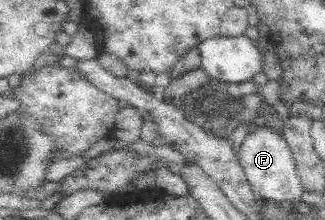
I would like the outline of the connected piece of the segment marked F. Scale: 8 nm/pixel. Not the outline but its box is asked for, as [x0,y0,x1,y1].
[236,127,302,204]

